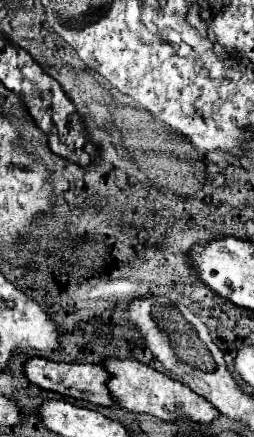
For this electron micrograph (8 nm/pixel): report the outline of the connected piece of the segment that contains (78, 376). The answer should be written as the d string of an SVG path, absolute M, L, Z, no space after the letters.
M32 357L26 361L26 377L30 383L34 383L40 389L46 391L54 391L60 393L64 397L72 397L72 399L80 399L80 401L90 401L98 407L114 407L114 399L110 395L108 389L108 379L110 373L100 367L100 365L78 365L78 363L54 363L48 359L40 359L40 357Z

